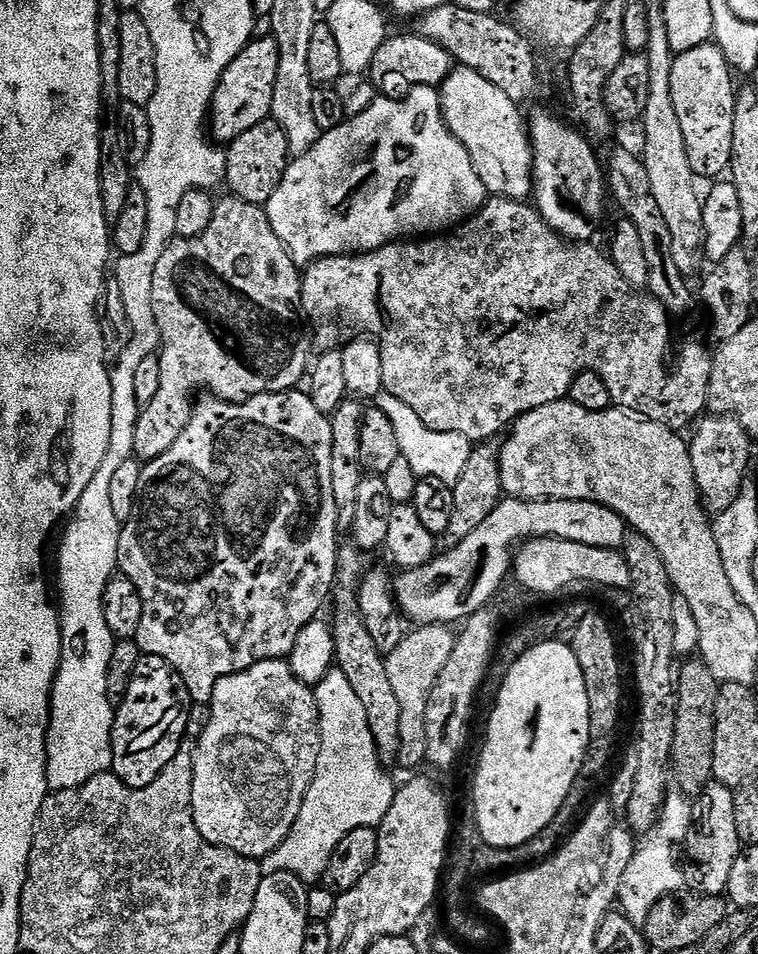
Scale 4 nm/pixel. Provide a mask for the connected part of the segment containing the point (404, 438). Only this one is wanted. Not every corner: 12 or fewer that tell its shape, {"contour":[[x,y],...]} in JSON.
{"contour":[[381,391],[374,406],[398,434],[418,478],[455,486],[473,441],[430,430],[402,398]]}

